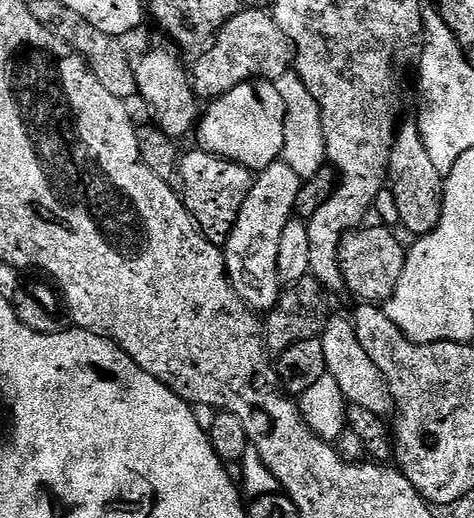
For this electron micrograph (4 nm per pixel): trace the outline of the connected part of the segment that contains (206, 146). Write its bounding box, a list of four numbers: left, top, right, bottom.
[197,80,285,174]

